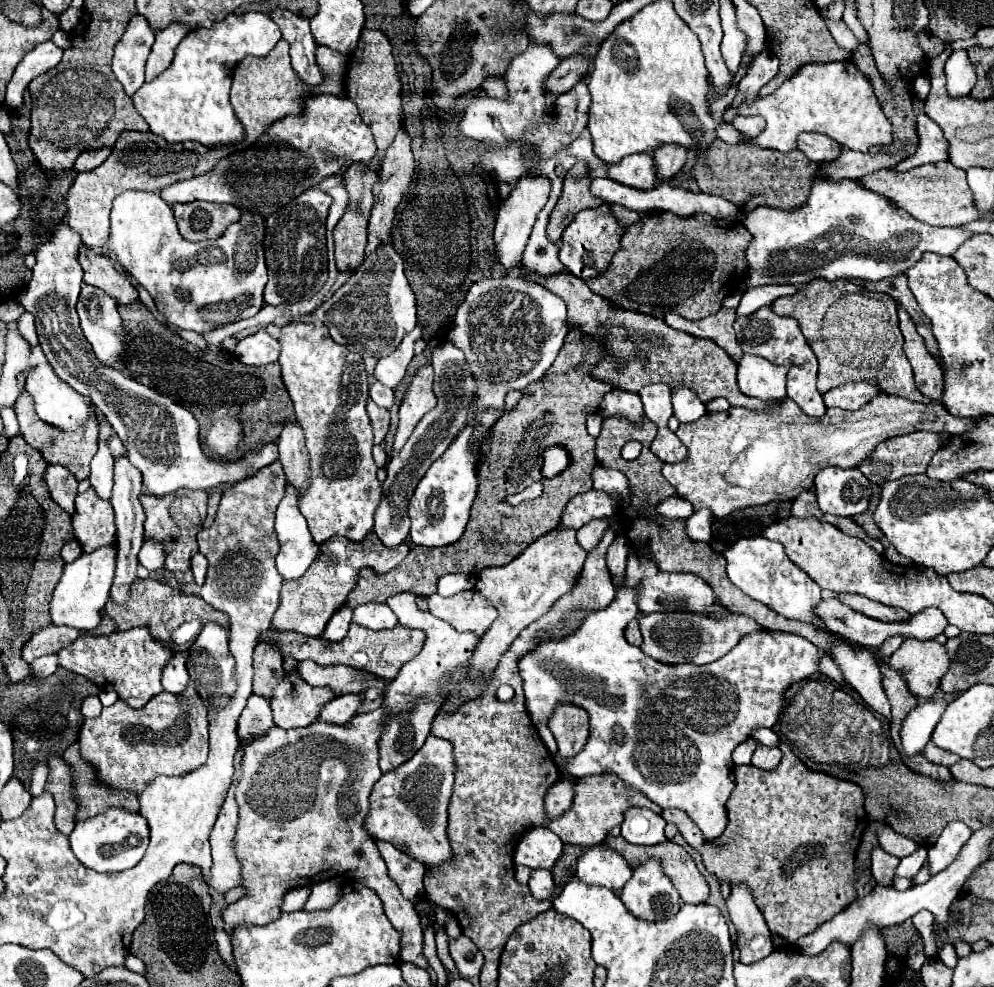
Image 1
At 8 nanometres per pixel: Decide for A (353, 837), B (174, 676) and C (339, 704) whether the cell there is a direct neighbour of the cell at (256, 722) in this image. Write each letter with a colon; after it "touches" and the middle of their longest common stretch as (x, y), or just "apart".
A: touches (257, 736)
B: apart
C: apart

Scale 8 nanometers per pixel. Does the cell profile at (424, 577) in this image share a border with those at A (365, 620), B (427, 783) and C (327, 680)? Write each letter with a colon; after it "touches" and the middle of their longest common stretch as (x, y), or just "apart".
A: touches (370, 602)
B: apart
C: apart

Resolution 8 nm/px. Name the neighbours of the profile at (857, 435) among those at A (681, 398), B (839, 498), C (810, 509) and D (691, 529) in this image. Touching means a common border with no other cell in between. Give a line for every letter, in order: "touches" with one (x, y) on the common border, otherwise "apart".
A: touches (695, 420)
B: touches (826, 467)
C: touches (801, 492)
D: touches (706, 510)

